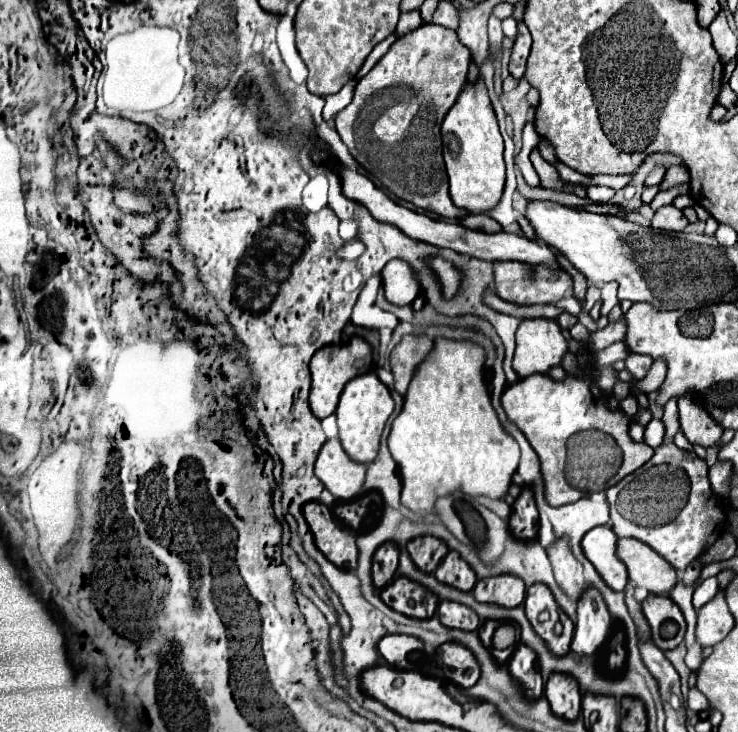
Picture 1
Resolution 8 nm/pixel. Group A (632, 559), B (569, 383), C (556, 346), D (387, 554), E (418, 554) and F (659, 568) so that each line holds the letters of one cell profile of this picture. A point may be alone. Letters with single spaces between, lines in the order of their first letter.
A F
B
C
D
E

